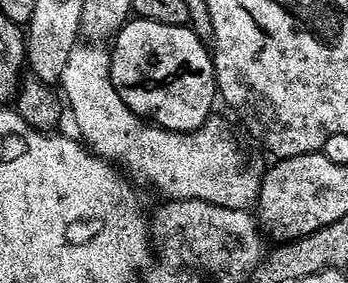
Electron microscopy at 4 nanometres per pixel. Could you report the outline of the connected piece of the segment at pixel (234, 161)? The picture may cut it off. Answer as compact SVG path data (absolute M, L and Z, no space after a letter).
M80 43L70 55L65 73L59 79L59 84L64 85L64 89L62 88L63 100L70 110L70 117L72 113L73 119L76 120L76 129L81 133L79 136L82 138L83 144L96 156L103 157L108 161L116 159L124 163L124 165L122 164L123 170L131 180L140 185L142 183L154 185L169 200L194 198L231 209L249 210L253 208L260 195L262 173L252 165L245 165L244 155L232 139L227 121L219 113L214 113L204 122L202 128L182 133L172 132L145 121L143 117L130 111L130 107L126 107L126 103L122 103L118 91L112 86L112 78L108 75L111 62L109 50L103 44Z

